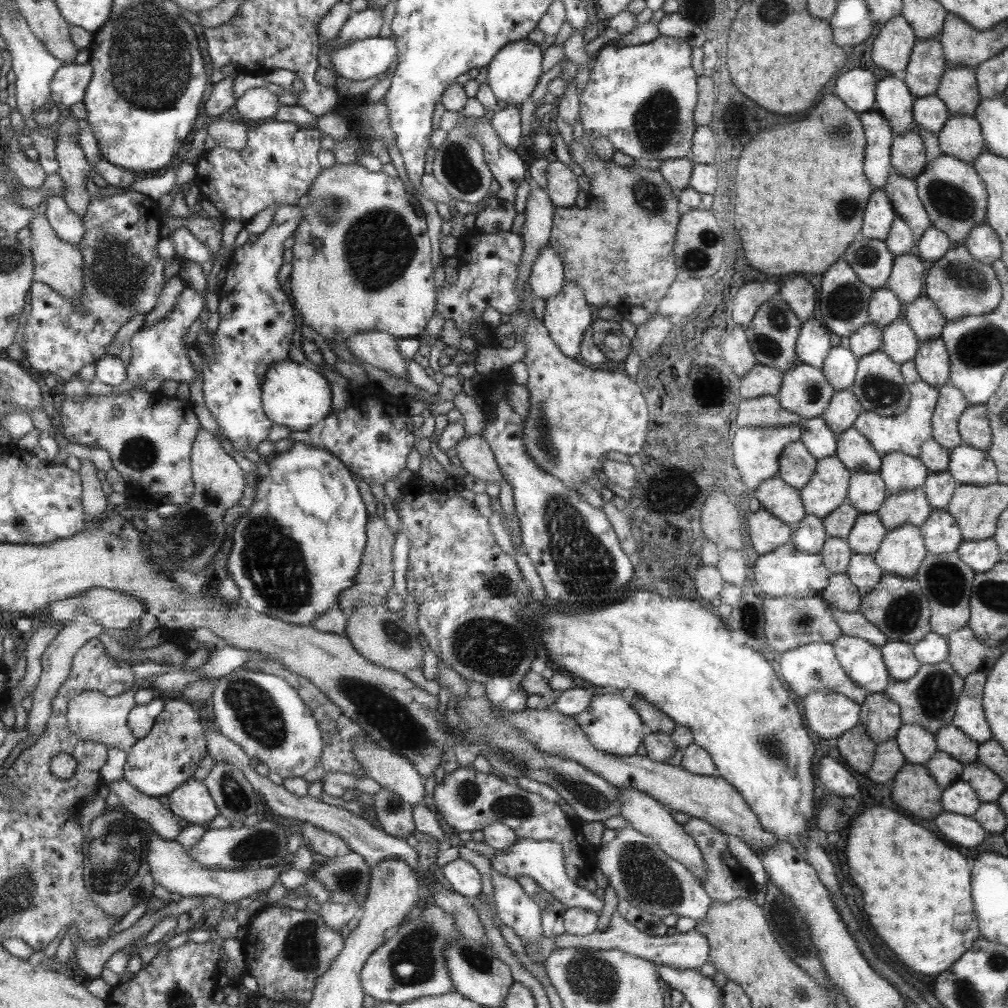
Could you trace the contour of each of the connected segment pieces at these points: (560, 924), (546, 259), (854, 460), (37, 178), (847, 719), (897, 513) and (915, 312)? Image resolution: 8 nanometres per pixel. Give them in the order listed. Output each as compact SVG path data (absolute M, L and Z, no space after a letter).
M519 876L516 880L524 886L527 895L540 907L544 937L558 937L564 934L565 913L568 908L555 899L551 892L546 892L538 886L538 883L529 876Z
M548 244L533 262L532 274L529 284L532 287L537 302L549 299L557 295L565 281L562 259L558 253Z
M850 428L838 436L835 455L850 472L879 472L883 458L860 431Z
M24 151L4 155L2 160L10 166L10 170L15 172L21 179L21 183L32 190L44 188L48 173L38 160L30 160Z
M818 691L804 698L804 715L812 732L822 738L838 738L858 724L860 706L847 695Z
M921 487L888 495L884 505L876 513L888 530L894 530L905 524L918 527L924 525L933 509Z
M924 295L916 301L907 303L904 319L915 331L919 342L930 341L941 336L947 319L933 299Z

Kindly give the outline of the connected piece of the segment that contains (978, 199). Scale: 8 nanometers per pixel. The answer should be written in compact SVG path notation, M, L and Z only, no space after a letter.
M942 155L930 160L917 178L917 194L925 205L932 226L944 231L950 239L967 240L974 227L986 224L989 191L977 169L954 155Z

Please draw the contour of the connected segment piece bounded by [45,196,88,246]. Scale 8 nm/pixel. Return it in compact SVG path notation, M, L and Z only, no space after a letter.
M64 196L50 197L49 209L45 215L48 216L52 228L66 242L80 246L82 241L86 239L86 234L88 234L86 221L69 207Z

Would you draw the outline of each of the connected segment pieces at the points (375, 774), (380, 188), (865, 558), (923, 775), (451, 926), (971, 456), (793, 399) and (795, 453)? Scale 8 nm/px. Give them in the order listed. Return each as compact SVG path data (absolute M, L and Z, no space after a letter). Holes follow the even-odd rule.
M358 739L356 759L381 788L390 789L410 805L424 803L425 779L405 756L382 748L376 741Z
M358 162L340 164L334 163L332 167L322 169L317 174L310 190L300 200L301 207L301 224L298 230L293 234L293 259L291 261L293 269L291 272L290 286L291 293L294 295L294 306L297 307L303 322L306 322L310 328L313 328L318 334L327 338L334 338L336 342L347 346L348 338L354 333L364 331L380 331L394 335L397 339L410 338L410 336L420 336L420 332L426 328L428 320L434 314L434 304L436 300L436 286L432 280L432 256L430 256L430 238L428 238L428 230L426 230L426 218L422 212L422 206L418 202L416 196L408 194L406 186L402 184L399 176L386 176L382 171L370 172L364 166L360 166ZM386 254L390 256L388 260L392 260L390 264L384 262Z
M853 553L846 573L863 597L874 590L881 582L884 570L878 566L873 555Z
M906 763L895 776L892 800L920 818L936 818L942 810L940 787L928 767Z
M437 904L426 905L424 911L417 914L410 914L412 919L404 926L399 926L397 932L392 933L392 938L380 945L373 954L370 954L365 962L365 968L361 972L362 988L365 994L375 998L376 1002L387 1002L404 1004L417 1000L420 997L438 996L453 992L453 978L450 976L449 964L446 963L446 946L462 938L461 930L457 926L457 920L450 912L442 910Z
M965 444L951 451L948 472L962 485L982 487L1000 482L1000 472L989 452Z
M804 363L796 365L793 369L783 373L783 381L776 397L786 410L799 414L804 419L822 416L832 402L834 386L828 381L823 369Z
M790 442L782 451L778 476L785 479L789 486L802 490L817 471L817 462L804 443Z

